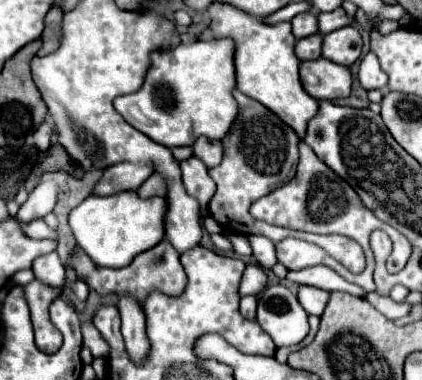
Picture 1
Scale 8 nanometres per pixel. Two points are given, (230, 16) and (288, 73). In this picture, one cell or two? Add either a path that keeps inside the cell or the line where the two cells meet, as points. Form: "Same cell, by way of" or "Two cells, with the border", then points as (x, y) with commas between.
Same cell, by way of (276, 38), (286, 74)

